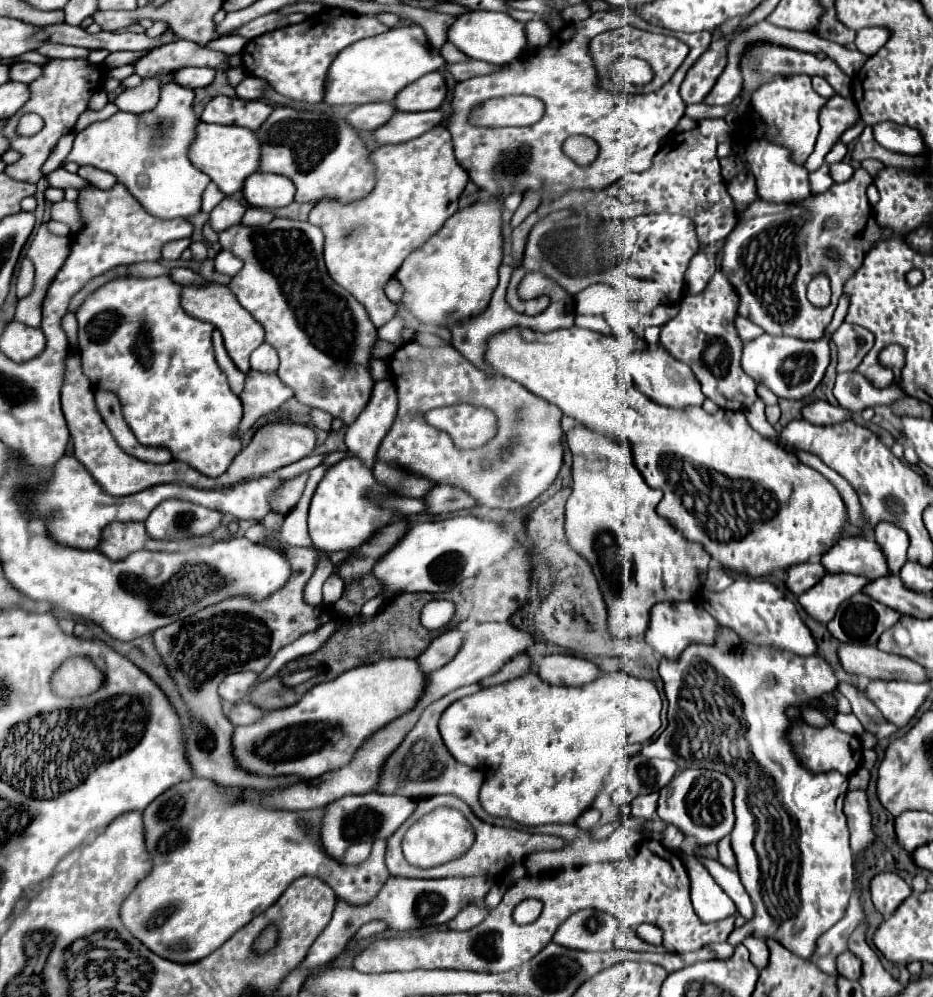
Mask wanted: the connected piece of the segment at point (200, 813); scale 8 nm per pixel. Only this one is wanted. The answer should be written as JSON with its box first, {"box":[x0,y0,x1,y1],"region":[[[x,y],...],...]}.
{"box":[121,777,372,963],"region":[[[193,777],[191,781],[183,781],[171,789],[167,789],[163,795],[159,795],[151,805],[147,805],[147,809],[143,811],[143,825],[145,825],[145,847],[147,847],[147,853],[151,857],[151,871],[145,879],[139,881],[139,885],[131,891],[131,895],[123,901],[121,905],[121,921],[123,925],[129,929],[129,933],[139,939],[147,949],[151,949],[155,955],[163,957],[163,959],[169,959],[169,961],[177,961],[177,963],[195,963],[203,957],[207,957],[209,953],[213,953],[217,947],[221,947],[229,937],[233,937],[243,925],[247,925],[255,915],[263,913],[267,907],[271,907],[277,897],[291,885],[291,881],[303,877],[303,875],[311,875],[311,877],[317,877],[317,879],[323,879],[335,892],[337,897],[341,897],[345,893],[345,887],[347,887],[347,875],[343,875],[343,867],[355,867],[355,866],[343,866],[343,865],[355,865],[355,863],[363,863],[370,855],[372,850],[372,842],[363,841],[363,843],[355,843],[347,849],[347,855],[343,855],[343,859],[337,862],[331,862],[329,855],[320,840],[319,847],[315,845],[315,833],[319,831],[321,823],[321,813],[317,809],[313,811],[273,811],[273,809],[263,809],[263,807],[255,807],[251,803],[233,803],[233,805],[227,805],[223,803],[223,799],[219,797],[217,793],[217,783],[209,781],[209,779],[197,779]]]}

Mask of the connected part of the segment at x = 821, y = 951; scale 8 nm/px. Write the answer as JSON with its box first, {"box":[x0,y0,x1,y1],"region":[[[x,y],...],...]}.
{"box":[809,893,863,975],"region":[[[855,893],[849,901],[845,917],[839,923],[835,923],[827,933],[823,933],[819,937],[819,943],[815,947],[815,955],[809,961],[815,963],[825,973],[831,973],[831,975],[837,973],[835,957],[841,955],[843,951],[847,951],[847,939],[849,939],[851,931],[861,921],[863,921],[863,909],[859,903],[859,893]]]}

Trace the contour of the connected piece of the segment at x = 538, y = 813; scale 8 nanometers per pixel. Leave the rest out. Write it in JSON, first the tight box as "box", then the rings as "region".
{"box":[439,671,661,825],"region":[[[615,671],[615,673],[601,673],[595,681],[591,683],[585,683],[585,685],[579,685],[579,687],[555,687],[555,685],[547,685],[545,681],[541,681],[535,673],[527,673],[519,679],[513,679],[513,681],[507,681],[503,685],[493,685],[493,687],[487,687],[487,689],[481,689],[477,691],[475,695],[469,695],[469,697],[463,697],[459,701],[455,701],[453,705],[449,705],[445,709],[445,713],[441,715],[441,721],[439,721],[439,731],[441,731],[441,737],[447,745],[447,749],[451,751],[451,755],[465,763],[465,765],[471,765],[475,769],[487,769],[489,773],[489,779],[485,781],[480,789],[479,799],[480,803],[493,817],[507,817],[507,819],[513,819],[521,825],[545,825],[545,823],[575,823],[575,819],[587,811],[595,799],[595,795],[599,793],[601,785],[603,785],[603,779],[605,775],[609,773],[611,769],[611,763],[623,753],[623,747],[627,743],[645,743],[659,727],[661,727],[661,719],[659,719],[659,713],[661,713],[661,697],[659,697],[659,691],[655,687],[653,681],[647,681],[647,679],[637,679],[637,677],[631,677],[623,671]]]}

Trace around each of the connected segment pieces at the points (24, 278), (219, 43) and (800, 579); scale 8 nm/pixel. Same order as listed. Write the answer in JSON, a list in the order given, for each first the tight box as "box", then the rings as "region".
[{"box":[17,259,35,297],"region":[[[23,259],[17,277],[17,297],[25,297],[33,289],[33,273],[35,273],[33,263],[29,259]]]},{"box":[206,35,247,55],"region":[[[229,35],[210,42],[206,47],[224,52],[228,55],[233,55],[243,52],[246,44],[247,40],[245,38],[239,35]]]},{"box":[785,563,825,595],"region":[[[803,563],[803,565],[795,565],[787,569],[787,577],[785,577],[785,587],[793,593],[793,595],[801,595],[807,589],[811,589],[815,583],[819,583],[825,577],[825,569],[821,567],[821,563]]]}]

